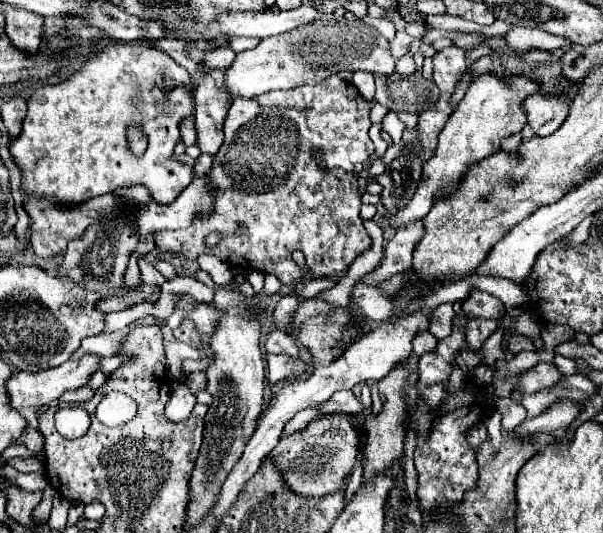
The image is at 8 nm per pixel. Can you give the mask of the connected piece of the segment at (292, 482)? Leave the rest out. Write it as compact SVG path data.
M331 414L309 422L303 432L281 438L277 448L269 454L279 472L283 474L287 486L305 498L319 498L335 492L343 480L353 472L355 458L361 448L361 434L351 426L351 416Z

